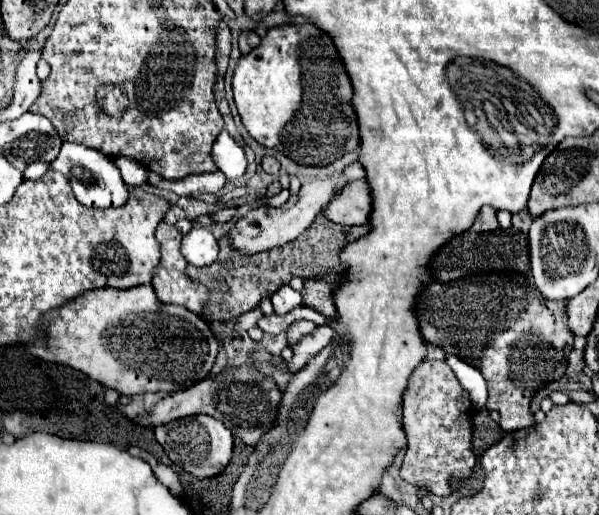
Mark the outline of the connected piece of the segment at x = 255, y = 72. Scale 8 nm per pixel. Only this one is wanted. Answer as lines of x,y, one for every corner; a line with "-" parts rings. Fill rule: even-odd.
283,24
269,28
261,44
239,58
233,74
233,96
247,132
259,144
283,152
301,166
327,166
343,154
353,152
361,142
357,114
351,106
353,86
349,74
333,38
315,24

